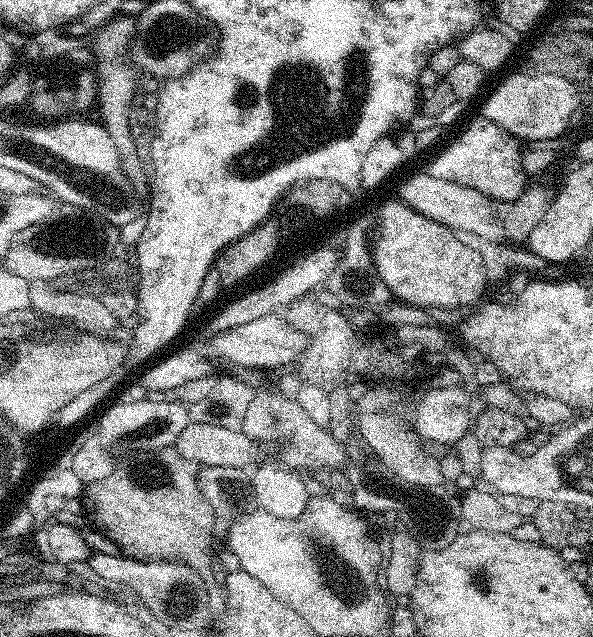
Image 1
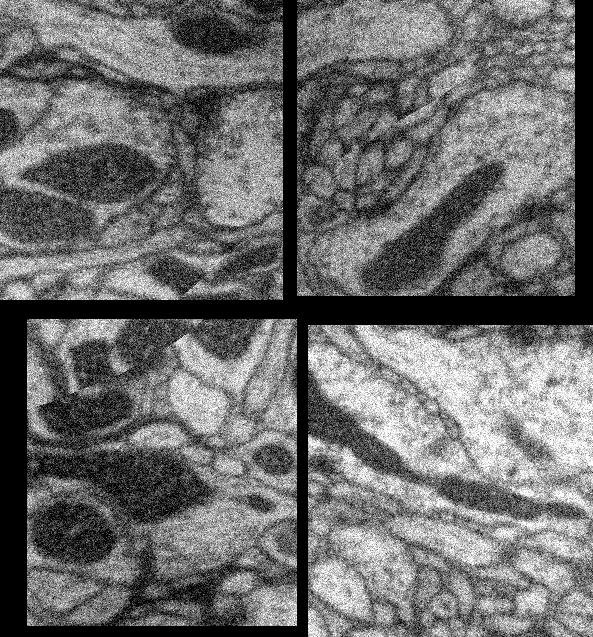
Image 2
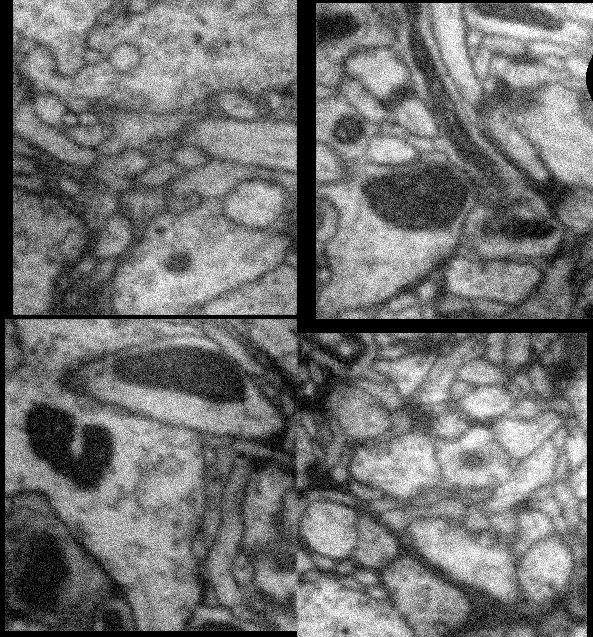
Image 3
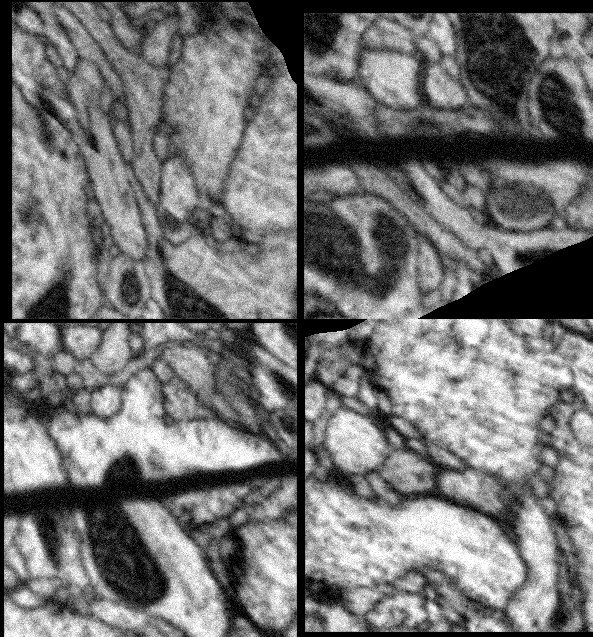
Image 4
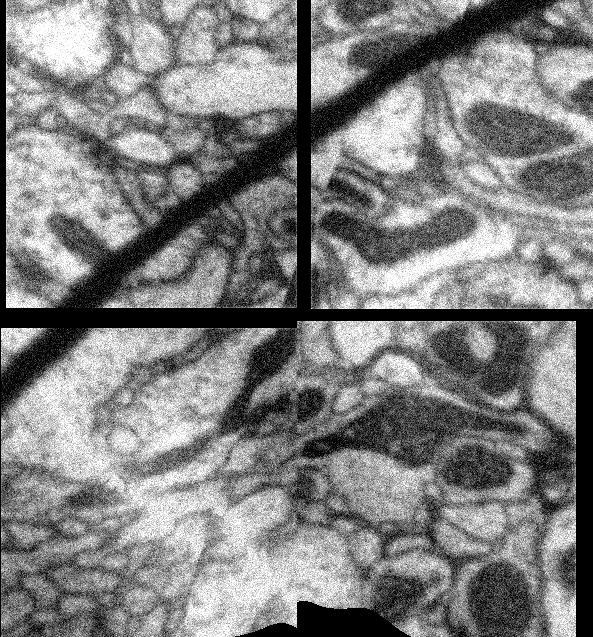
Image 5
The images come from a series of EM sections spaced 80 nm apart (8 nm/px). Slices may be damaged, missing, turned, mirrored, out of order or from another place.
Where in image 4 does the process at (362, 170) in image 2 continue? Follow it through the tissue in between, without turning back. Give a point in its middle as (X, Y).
(82, 343)

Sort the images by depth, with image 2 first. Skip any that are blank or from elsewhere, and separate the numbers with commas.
2, 5, 4, 3, 1

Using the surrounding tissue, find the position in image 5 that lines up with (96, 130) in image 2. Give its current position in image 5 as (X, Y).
(501, 93)

